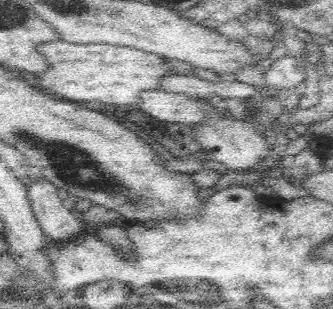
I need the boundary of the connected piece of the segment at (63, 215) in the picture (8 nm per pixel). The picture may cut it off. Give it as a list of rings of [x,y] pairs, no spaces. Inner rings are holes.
[[[37,174],[35,181],[24,184],[26,198],[32,206],[32,212],[40,224],[48,241],[64,243],[83,233],[84,227],[78,220],[74,209],[68,210],[62,206],[60,189],[51,181]]]

